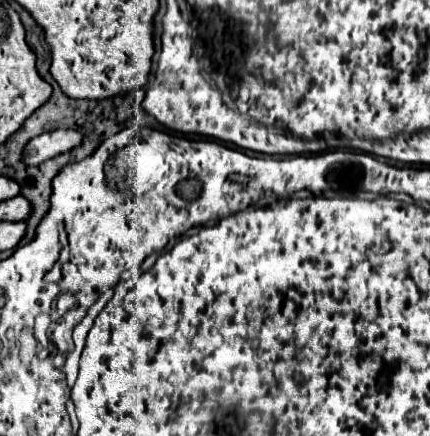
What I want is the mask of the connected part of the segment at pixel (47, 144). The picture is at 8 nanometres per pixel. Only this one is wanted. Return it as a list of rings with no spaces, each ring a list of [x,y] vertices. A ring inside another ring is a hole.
[[[54,129],[30,139],[28,145],[24,147],[22,159],[28,165],[40,165],[46,159],[56,157],[58,153],[70,151],[80,141],[82,141],[82,135],[74,129]]]

